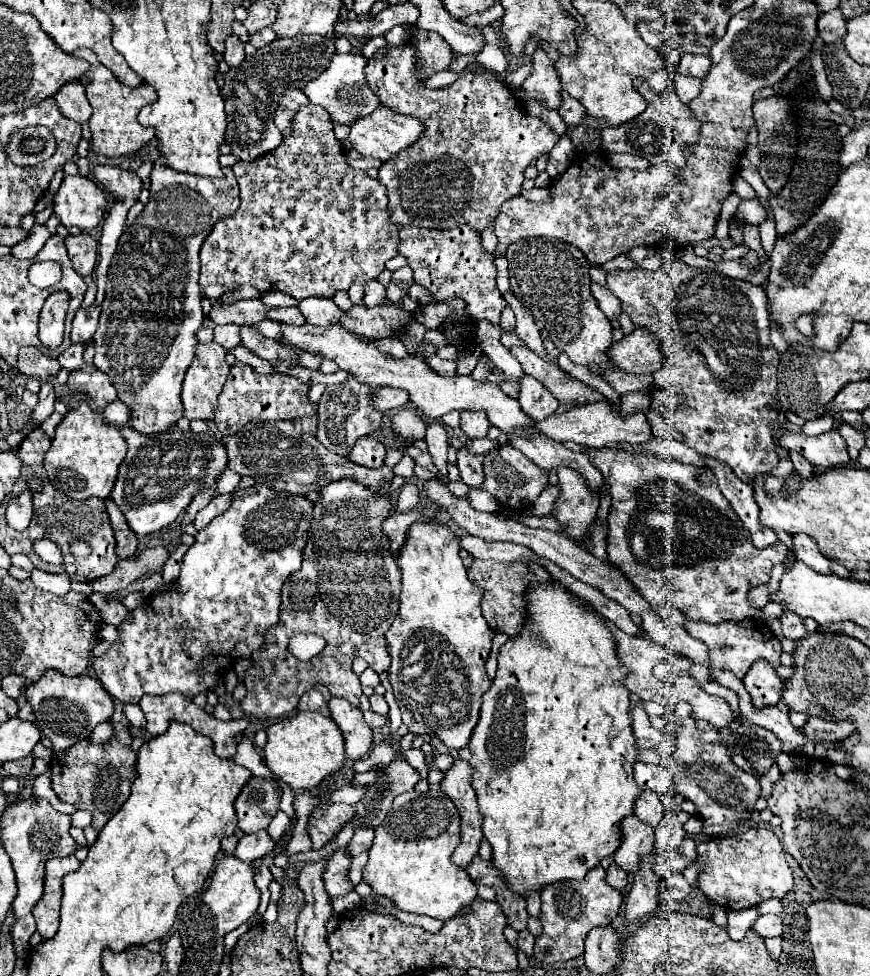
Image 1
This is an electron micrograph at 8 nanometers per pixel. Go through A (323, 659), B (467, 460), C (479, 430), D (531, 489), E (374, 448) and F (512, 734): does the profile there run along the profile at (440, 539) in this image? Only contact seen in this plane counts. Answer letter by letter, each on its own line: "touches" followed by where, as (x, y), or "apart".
A: touches (397, 610)
B: apart
C: apart
D: apart
E: apart
F: touches (478, 712)

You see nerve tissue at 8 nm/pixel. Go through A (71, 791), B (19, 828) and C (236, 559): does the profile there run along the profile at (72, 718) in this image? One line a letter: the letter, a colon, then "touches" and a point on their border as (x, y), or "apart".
A: touches (70, 745)
B: apart
C: touches (105, 688)

